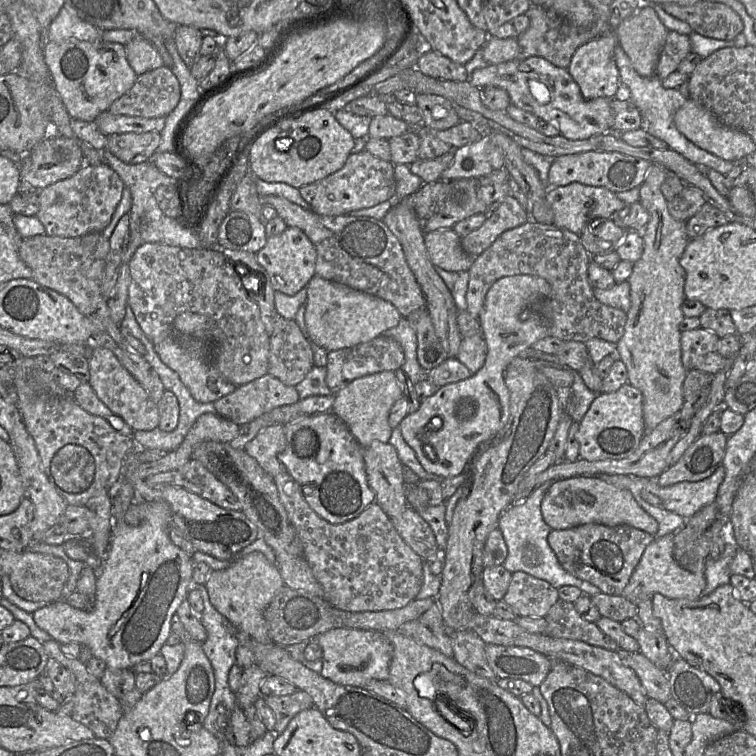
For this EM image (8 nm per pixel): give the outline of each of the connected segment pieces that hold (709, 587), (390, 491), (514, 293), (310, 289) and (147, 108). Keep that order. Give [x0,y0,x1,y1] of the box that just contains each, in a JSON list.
[[703,521,739,595],[363,441,409,518],[398,275,551,478],[305,274,402,353],[108,66,181,118]]

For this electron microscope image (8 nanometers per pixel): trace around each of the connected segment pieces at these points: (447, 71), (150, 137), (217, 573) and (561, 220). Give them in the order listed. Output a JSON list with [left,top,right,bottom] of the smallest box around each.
[[416,51,468,81],[106,132,161,164],[205,551,285,644],[546,182,627,234]]

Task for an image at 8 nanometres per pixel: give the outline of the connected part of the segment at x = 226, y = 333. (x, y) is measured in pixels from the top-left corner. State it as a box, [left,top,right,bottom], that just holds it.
[128,243,270,386]

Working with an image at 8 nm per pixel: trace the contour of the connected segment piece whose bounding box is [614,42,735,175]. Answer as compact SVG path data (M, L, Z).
M618 42L615 46L614 57L620 75L619 93L627 95L628 99L639 109L642 116L641 128L667 143L669 148L678 152L700 168L712 168L724 175L732 170L735 163L724 160L699 147L676 128L673 121L674 114L687 99L678 88L665 88L657 77L643 77L639 75Z

